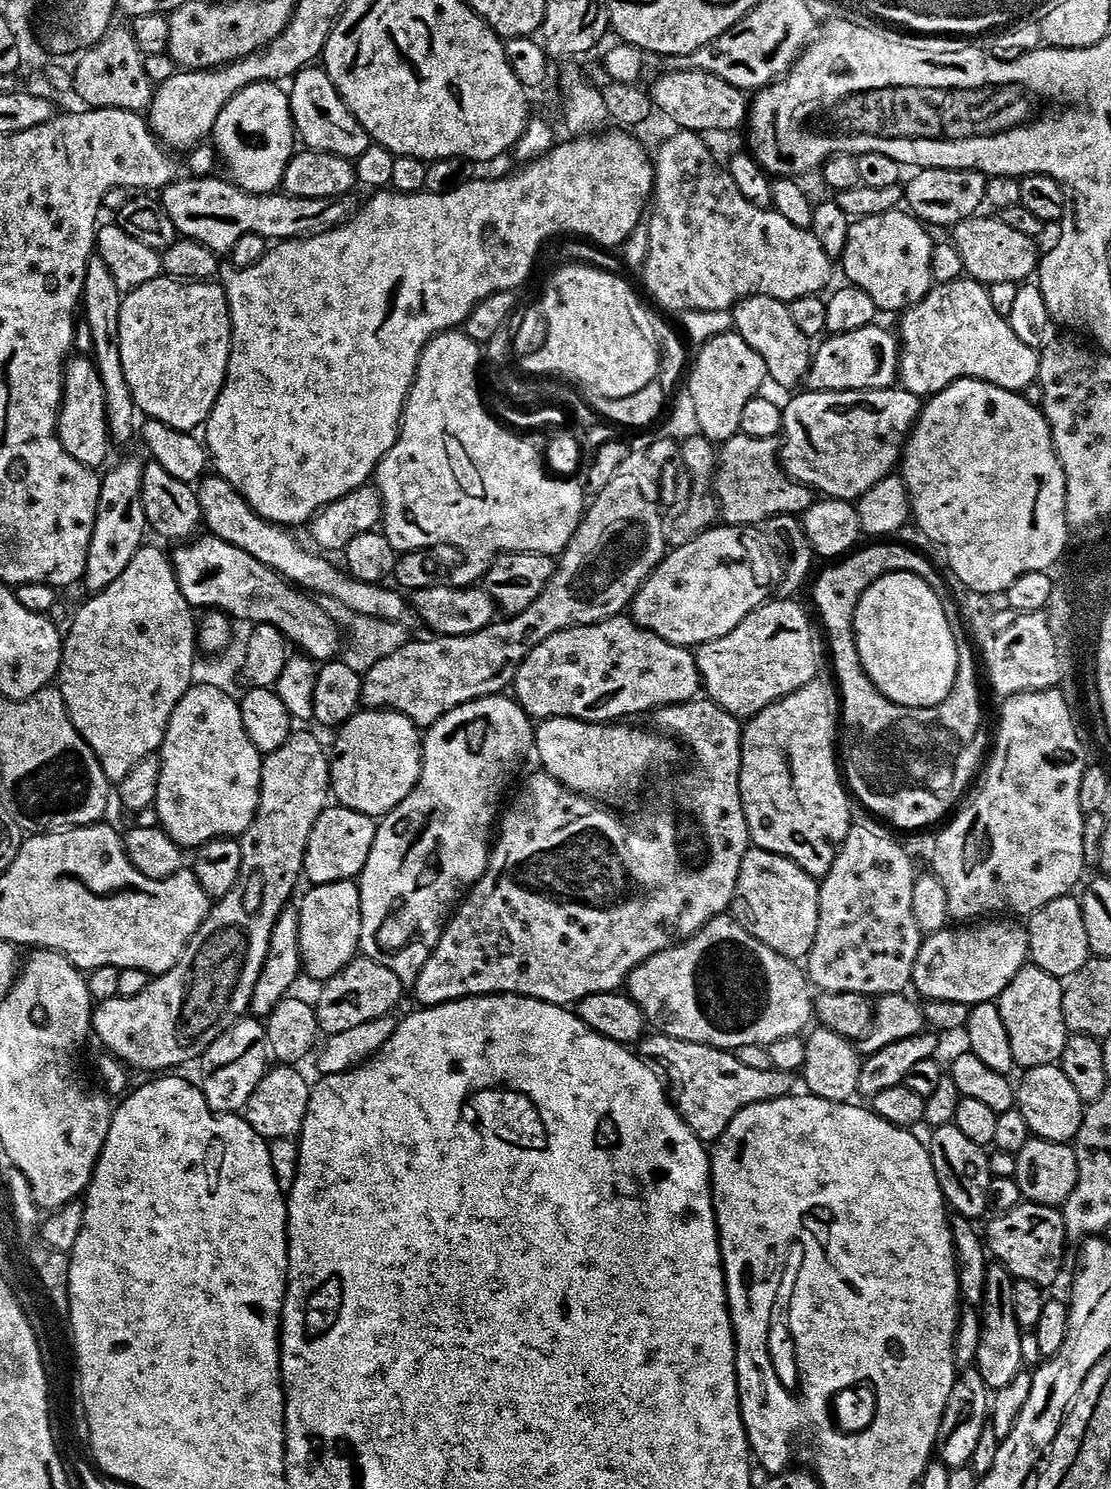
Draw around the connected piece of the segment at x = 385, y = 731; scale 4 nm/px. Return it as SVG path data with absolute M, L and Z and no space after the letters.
M361 710L353 720L339 729L336 740L336 756L331 757L332 786L331 795L336 796L343 807L358 810L373 818L383 818L393 812L414 790L420 777L420 767L424 761L422 732L410 718L387 710Z

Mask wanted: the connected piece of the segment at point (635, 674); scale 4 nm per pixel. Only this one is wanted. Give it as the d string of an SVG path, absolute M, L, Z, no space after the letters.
M627 615L597 624L555 632L535 645L514 677L514 699L533 721L585 720L587 724L624 722L627 716L655 713L646 682L646 658L691 658L693 649L674 646L658 634L646 633Z

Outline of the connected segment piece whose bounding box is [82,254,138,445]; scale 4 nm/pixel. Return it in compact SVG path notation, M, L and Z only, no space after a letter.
M94 254L87 266L86 282L84 283L84 299L82 308L86 314L88 330L92 338L92 361L99 370L99 376L103 382L107 400L107 414L111 439L118 445L128 444L132 435L137 435L138 409L130 394L129 383L126 382L125 372L122 370L121 358L121 302L124 293L114 281L106 262L99 254Z

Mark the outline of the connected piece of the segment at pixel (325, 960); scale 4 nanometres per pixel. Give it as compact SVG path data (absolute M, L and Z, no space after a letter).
M343 880L342 882L334 882L333 884L318 884L307 889L309 892L305 894L304 901L298 904L300 909L300 954L304 963L303 971L308 972L317 982L323 982L336 976L349 964L351 960L357 959L360 952L360 935L362 934L362 906L360 905L360 885L356 880Z

